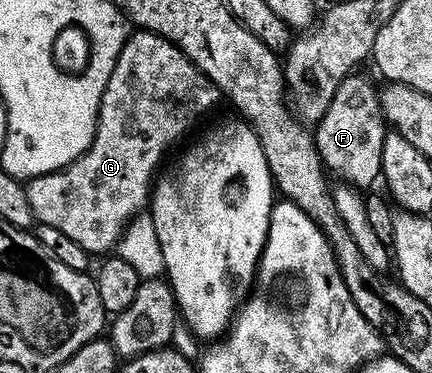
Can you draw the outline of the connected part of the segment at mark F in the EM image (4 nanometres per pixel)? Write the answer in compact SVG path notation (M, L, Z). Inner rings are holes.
M351 73L341 81L325 115L314 127L316 148L325 168L333 176L341 175L345 184L357 189L368 189L364 187L381 178L385 134L386 120L380 108L377 84L358 73Z

